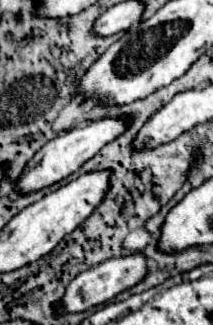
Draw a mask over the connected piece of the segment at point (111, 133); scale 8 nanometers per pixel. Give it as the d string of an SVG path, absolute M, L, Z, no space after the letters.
M123 114L119 118L101 118L101 120L91 120L85 126L75 126L71 130L67 130L65 134L59 134L57 138L53 138L51 142L47 142L25 166L21 178L19 178L19 194L29 194L35 190L41 190L45 186L55 184L55 180L63 180L69 174L77 172L89 158L93 158L105 144L113 142L115 138L119 138L127 128L131 126L131 116Z

